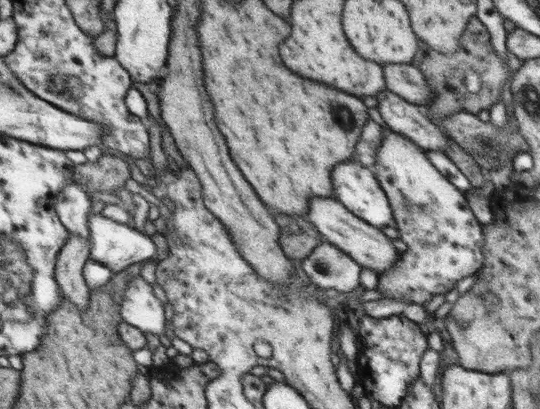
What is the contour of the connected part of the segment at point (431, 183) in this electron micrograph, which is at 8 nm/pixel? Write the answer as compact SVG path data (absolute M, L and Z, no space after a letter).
M388 127L381 128L381 131L383 141L376 150L376 161L370 169L387 197L398 238L406 244L407 250L400 254L397 264L393 265L388 272L378 276L376 289L386 294L382 296L385 300L422 305L426 304L435 294L445 295L454 288L453 284L457 280L471 276L473 272L478 272L481 260L483 260L481 244L483 244L484 236L481 236L482 228L479 228L478 220L467 208L463 194L429 162L426 151L404 135L393 132Z

